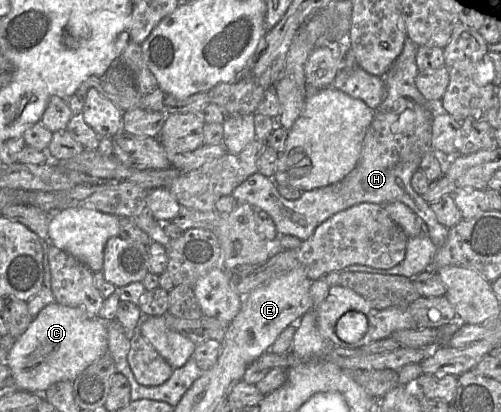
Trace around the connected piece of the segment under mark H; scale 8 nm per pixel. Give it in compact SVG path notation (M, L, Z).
M406 38L402 52L385 74L385 96L373 111L372 122L363 140L359 163L345 178L325 187L302 191L298 199L288 200L279 193L278 186L272 178L257 172L236 187L231 195L238 203L248 203L256 209L266 211L275 223L278 236L292 235L302 241L309 238L322 222L356 204L370 202L385 205L390 202L402 202L423 221L425 232L432 241L438 247L441 246L448 236L449 229L437 220L431 204L426 202L422 195L417 194L411 186L412 175L419 169L422 157L428 151L433 151L431 144L432 121L436 116L446 113L441 100L426 100L416 88L417 48L409 38Z

